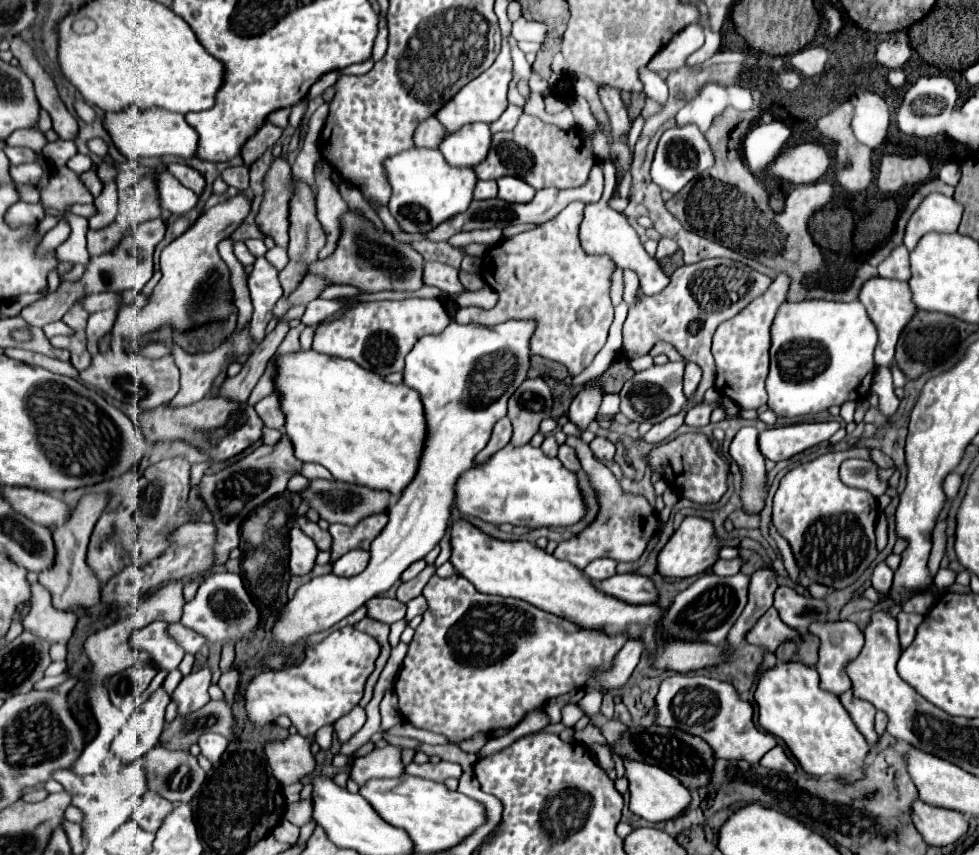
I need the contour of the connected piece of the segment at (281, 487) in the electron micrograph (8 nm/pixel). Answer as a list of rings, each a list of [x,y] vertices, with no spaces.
[[[284,434],[282,440],[276,446],[262,444],[246,458],[234,462],[232,466],[226,466],[224,470],[204,476],[200,482],[198,496],[204,500],[206,508],[212,514],[212,522],[216,526],[218,540],[214,544],[214,562],[224,564],[228,560],[230,550],[238,548],[240,544],[240,526],[242,522],[268,498],[274,494],[280,494],[286,490],[286,484],[292,474],[298,474],[302,468],[302,462],[294,456],[292,442]]]

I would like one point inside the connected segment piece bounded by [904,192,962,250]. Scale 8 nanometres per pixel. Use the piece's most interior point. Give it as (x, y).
(937, 212)

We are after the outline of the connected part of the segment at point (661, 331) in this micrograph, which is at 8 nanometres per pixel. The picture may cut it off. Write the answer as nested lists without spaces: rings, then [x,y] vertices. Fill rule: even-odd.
[[[710,258],[710,260],[702,260],[688,266],[684,264],[676,268],[676,272],[670,276],[670,284],[660,294],[644,296],[640,302],[630,306],[630,312],[642,312],[642,314],[628,314],[626,324],[648,324],[650,338],[654,342],[658,340],[670,342],[684,360],[696,362],[702,368],[700,384],[683,407],[686,412],[702,402],[705,392],[714,386],[716,370],[714,370],[714,358],[710,352],[714,330],[724,320],[736,316],[754,298],[758,298],[770,286],[770,282],[772,280],[768,276],[756,270],[750,270],[748,266],[740,262],[734,262],[728,258]],[[694,292],[702,294],[702,308]]]

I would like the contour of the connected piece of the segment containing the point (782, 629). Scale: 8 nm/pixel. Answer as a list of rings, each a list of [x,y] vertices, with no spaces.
[[[770,608],[758,622],[756,626],[748,632],[746,642],[754,644],[754,646],[762,646],[768,652],[774,652],[784,640],[796,640],[796,636],[800,636],[798,630],[788,628],[780,616],[776,614],[774,608]]]

